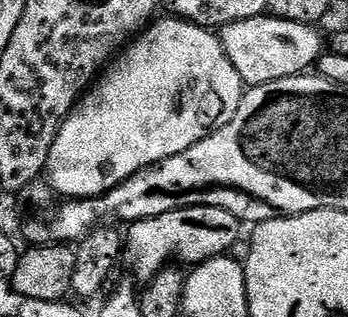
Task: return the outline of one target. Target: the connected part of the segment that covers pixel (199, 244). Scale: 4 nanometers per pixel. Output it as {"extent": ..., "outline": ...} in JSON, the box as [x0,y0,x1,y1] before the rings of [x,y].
{"extent":[124,207,242,281],"outline":[[[185,207],[160,213],[160,217],[148,217],[129,224],[124,235],[124,251],[128,256],[128,263],[130,259],[130,267],[135,275],[144,279],[143,281],[150,281],[171,261],[182,265],[197,265],[233,252],[242,230],[242,220],[228,213],[228,209]]]}

